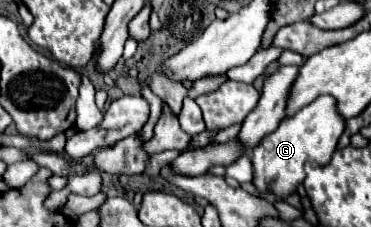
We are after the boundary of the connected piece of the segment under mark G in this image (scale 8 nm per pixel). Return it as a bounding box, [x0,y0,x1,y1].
[252,96,346,196]

